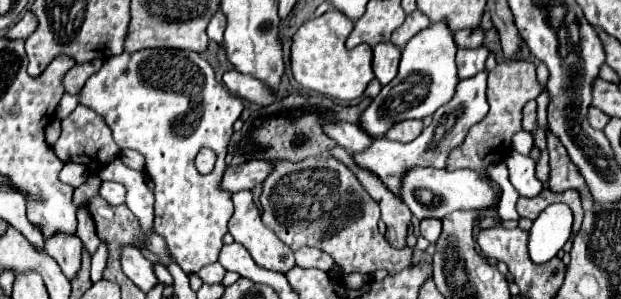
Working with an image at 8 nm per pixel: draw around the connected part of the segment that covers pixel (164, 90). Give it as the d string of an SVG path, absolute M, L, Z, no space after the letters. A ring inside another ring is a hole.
M146 48L138 52L122 52L118 56L106 58L100 72L88 78L80 90L80 104L88 106L96 114L104 116L110 126L116 144L124 150L136 150L146 158L146 172L154 182L156 196L156 218L154 230L166 242L170 258L184 270L184 274L194 274L200 268L214 264L222 250L222 238L228 232L228 220L232 216L230 192L220 190L220 178L226 170L226 146L232 136L232 126L240 118L244 104L238 96L230 94L214 78L214 68L192 50L174 48ZM200 148L210 148L216 154L216 166L210 174L200 174L194 166L194 158Z

